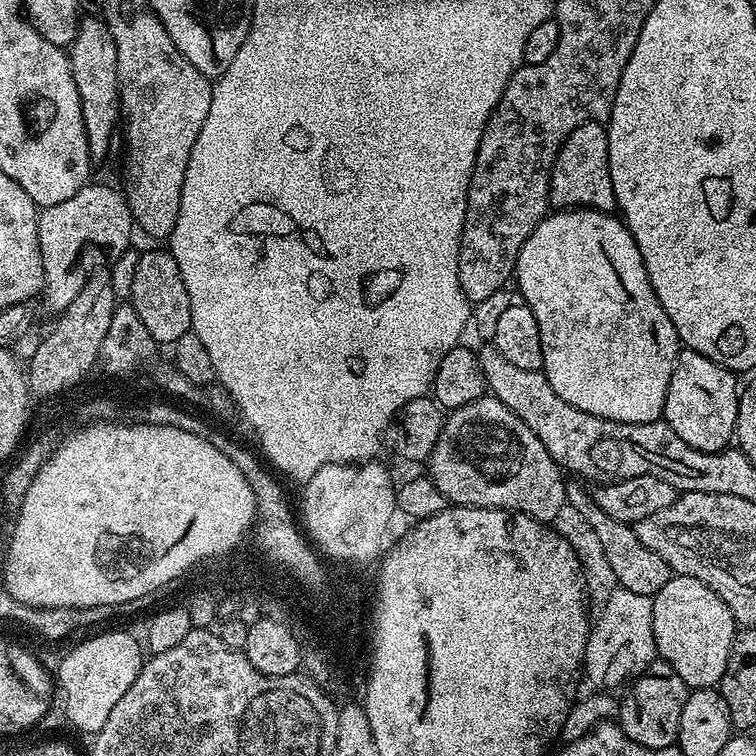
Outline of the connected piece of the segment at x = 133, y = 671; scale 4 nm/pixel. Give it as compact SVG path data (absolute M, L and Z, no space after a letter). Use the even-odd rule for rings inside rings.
M104 632L82 641L65 654L60 664L60 680L58 676L58 700L60 696L69 722L78 731L95 734L102 730L106 718L110 718L110 710L114 710L122 694L126 694L134 678L138 678L146 656L141 641L137 637L136 640L128 632Z

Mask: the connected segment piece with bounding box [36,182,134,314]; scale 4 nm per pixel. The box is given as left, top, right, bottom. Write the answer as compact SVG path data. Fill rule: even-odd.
M95 182L85 184L78 194L74 194L74 198L66 198L66 202L39 209L36 221L44 271L42 300L56 314L64 312L66 306L70 306L70 302L82 294L82 286L88 281L84 255L97 248L109 258L121 256L123 252L129 251L131 244L128 243L134 233L132 211L123 191L119 187L111 188L108 184Z

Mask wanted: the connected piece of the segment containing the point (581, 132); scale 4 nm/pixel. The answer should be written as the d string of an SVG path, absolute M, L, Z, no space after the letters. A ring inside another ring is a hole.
M589 122L575 128L562 142L552 164L548 199L557 209L596 208L600 212L617 211L614 186L610 182L608 130L603 123Z

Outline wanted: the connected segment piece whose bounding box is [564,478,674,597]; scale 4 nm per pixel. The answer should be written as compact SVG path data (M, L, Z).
M569 479L564 486L564 499L571 507L572 504L576 507L577 514L588 523L589 530L596 535L596 540L600 543L600 552L604 555L613 578L617 580L615 583L634 594L656 596L658 590L662 590L662 586L666 586L666 582L672 580L674 573L670 565L654 550L650 550L650 546L644 545L633 525L622 524L601 510L596 504L593 493L587 492L583 487L587 488L579 479Z

